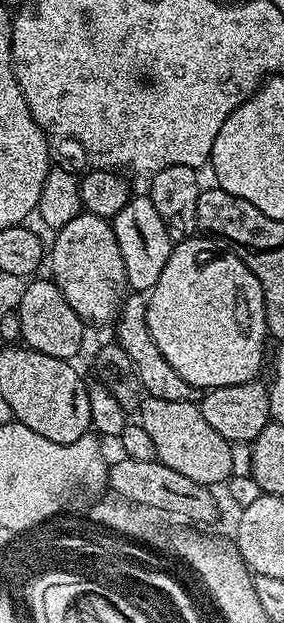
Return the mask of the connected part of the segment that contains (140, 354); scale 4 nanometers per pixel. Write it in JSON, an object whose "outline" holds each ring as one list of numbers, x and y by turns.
{"outline":[[127,294,126,302,123,303,116,320,116,328,118,327,116,342,120,345,120,349,124,349,124,353,128,353,128,357,132,360,132,365,140,377,142,390,149,398,201,404,203,388,188,385,188,381,184,381,184,377,180,377,180,373,176,373,176,369,172,369,172,365,168,365,168,360,164,358,164,353,160,353,156,341,152,341,152,329,148,329,147,302,145,294]]}

